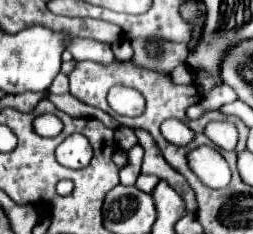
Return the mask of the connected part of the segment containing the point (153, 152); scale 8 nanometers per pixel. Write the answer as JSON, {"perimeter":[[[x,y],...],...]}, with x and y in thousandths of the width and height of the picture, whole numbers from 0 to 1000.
{"perimeter":[[[530,556],[538,581],[545,581],[545,607],[569,624],[569,684],[561,684],[561,744],[609,744],[625,752],[632,769],[656,769],[680,803],[696,803],[696,821],[735,855],[735,889],[743,906],[775,906],[775,846],[767,846],[767,821],[743,803],[735,769],[696,744],[688,718],[664,709],[664,692],[640,675],[625,624],[609,615],[593,564],[569,564],[569,556]]]}

